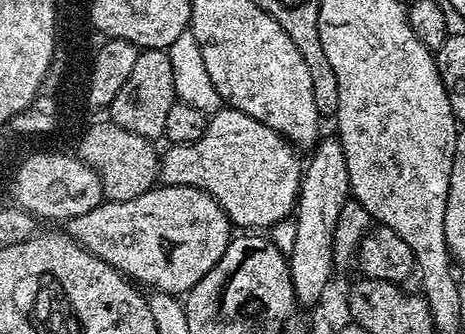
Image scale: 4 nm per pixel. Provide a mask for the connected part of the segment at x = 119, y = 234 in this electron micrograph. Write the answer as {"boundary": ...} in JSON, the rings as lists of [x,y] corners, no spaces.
{"boundary":[[[161,184],[136,200],[104,200],[92,212],[69,219],[64,230],[127,279],[151,286],[149,289],[159,294],[175,296],[189,292],[218,263],[232,237],[230,217],[208,192]]]}

